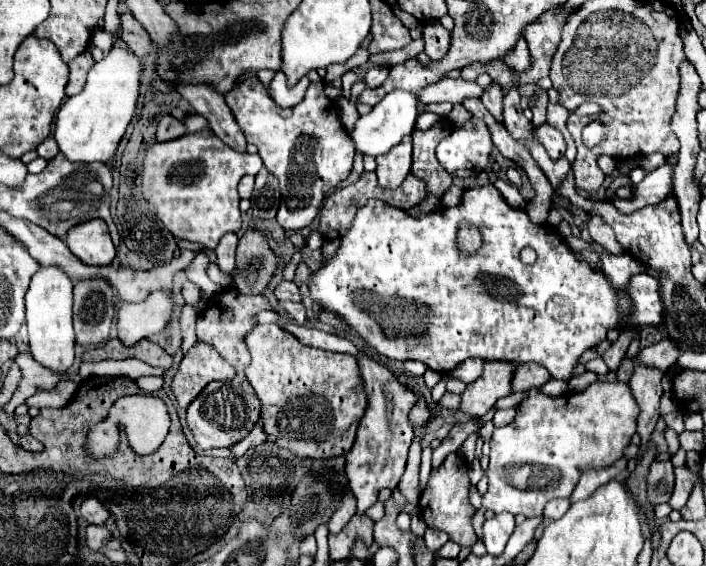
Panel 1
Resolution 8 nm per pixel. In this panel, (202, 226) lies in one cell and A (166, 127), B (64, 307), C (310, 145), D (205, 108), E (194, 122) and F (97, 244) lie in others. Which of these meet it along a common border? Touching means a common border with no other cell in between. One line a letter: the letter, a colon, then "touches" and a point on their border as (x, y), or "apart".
A: touches (172, 139)
B: apart
C: touches (261, 159)
D: touches (225, 142)
E: touches (196, 131)
F: apart

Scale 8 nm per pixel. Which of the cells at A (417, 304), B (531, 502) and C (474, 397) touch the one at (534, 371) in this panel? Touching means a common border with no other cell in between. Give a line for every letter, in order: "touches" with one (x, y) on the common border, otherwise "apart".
A: touches (540, 366)
B: touches (531, 388)
C: touches (511, 380)

